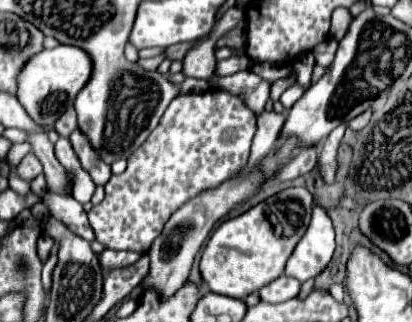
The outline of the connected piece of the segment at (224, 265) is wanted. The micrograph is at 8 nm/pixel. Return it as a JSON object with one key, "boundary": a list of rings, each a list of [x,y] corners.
{"boundary":[[[296,186],[286,188],[252,206],[244,214],[222,222],[210,236],[200,260],[200,272],[208,288],[216,294],[246,298],[282,276],[286,260],[310,224],[312,206],[314,198],[308,188]]]}

